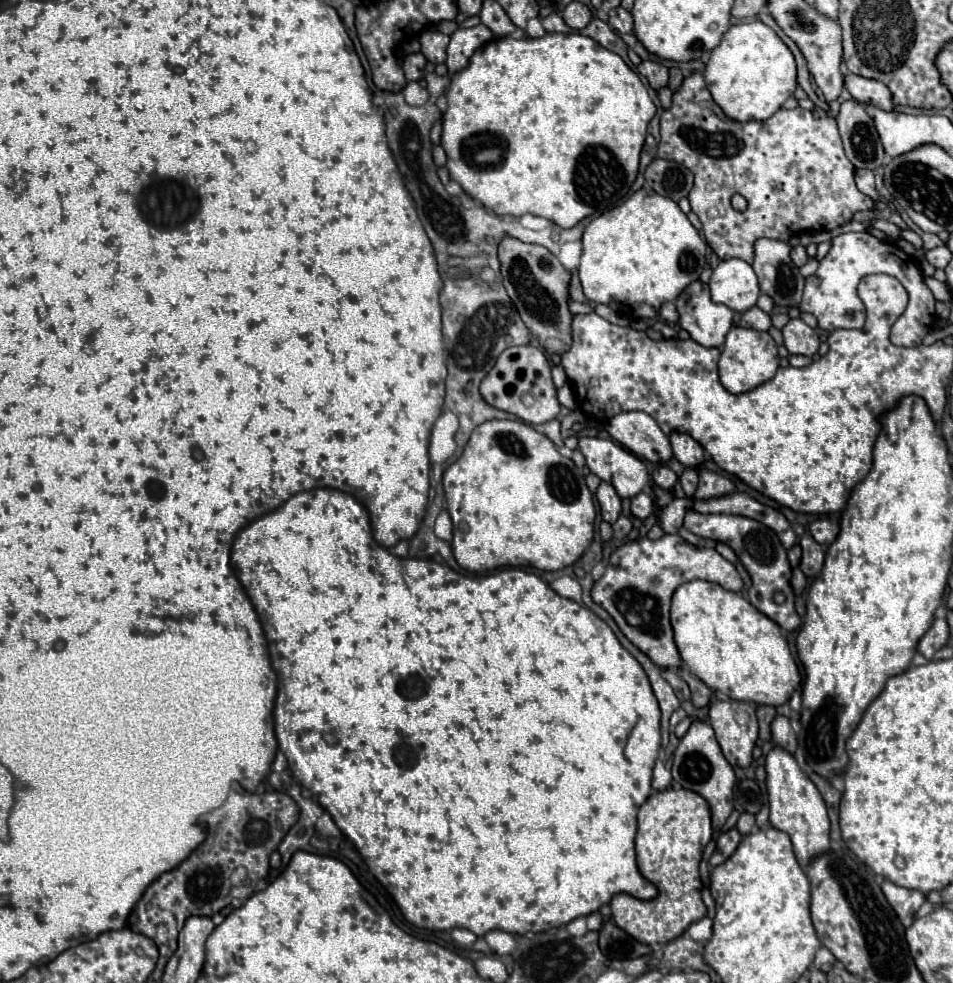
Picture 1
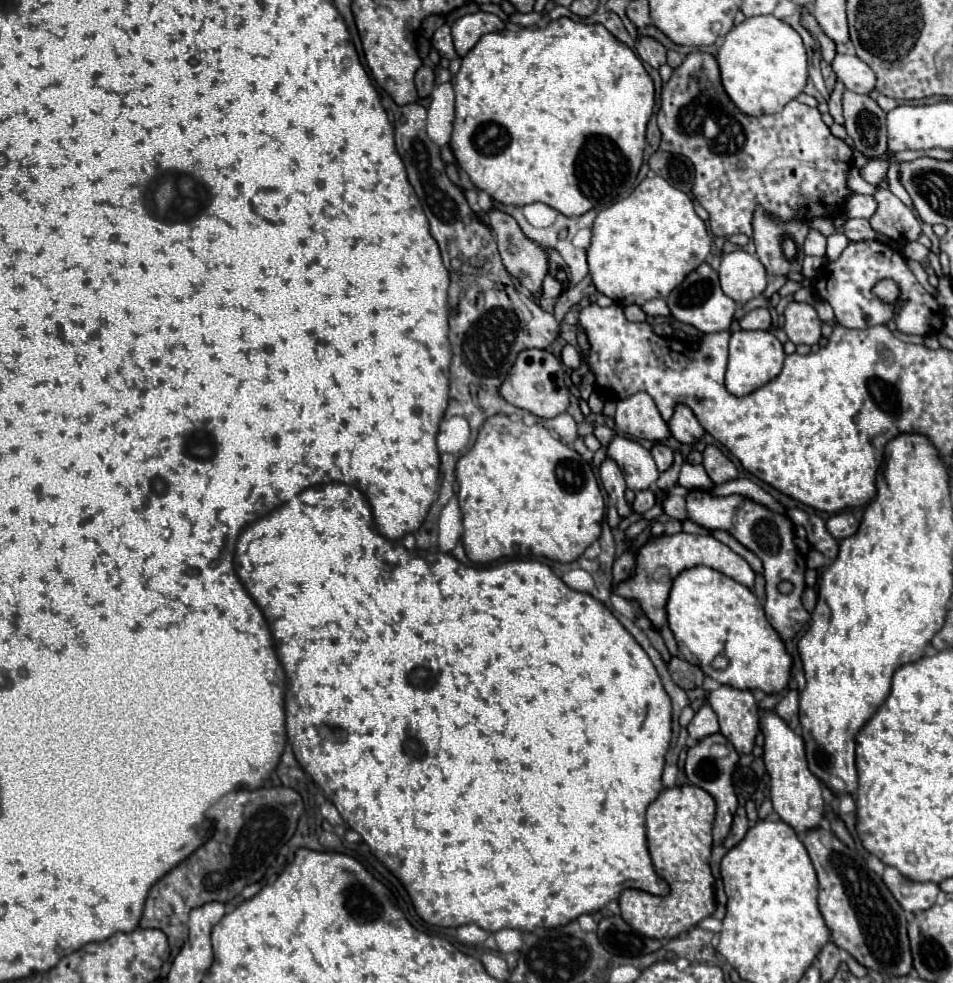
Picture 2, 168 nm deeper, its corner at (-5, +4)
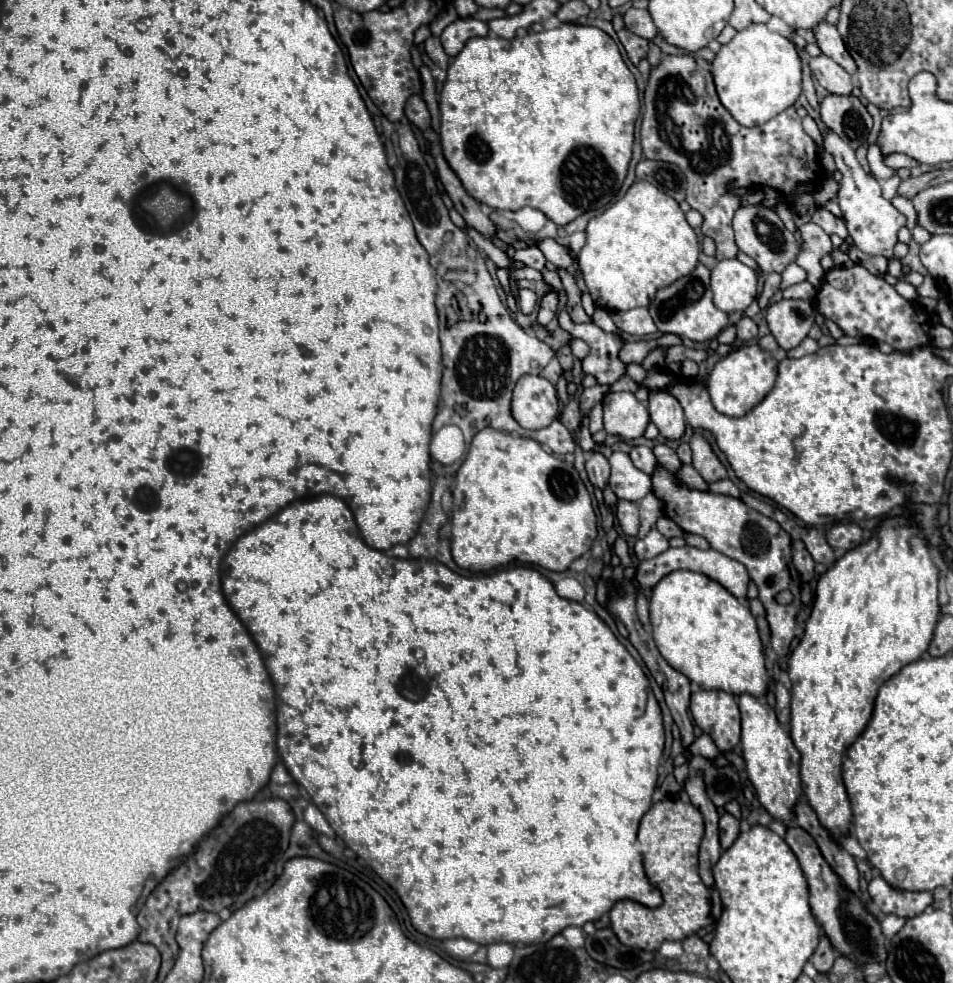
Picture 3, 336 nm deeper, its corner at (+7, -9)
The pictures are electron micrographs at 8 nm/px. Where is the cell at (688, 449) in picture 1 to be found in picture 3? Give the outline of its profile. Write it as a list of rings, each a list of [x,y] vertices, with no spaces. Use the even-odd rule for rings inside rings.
[[[650,390],[648,394],[648,412],[650,420],[656,424],[660,434],[668,440],[678,440],[684,434],[684,412],[680,402],[666,390]]]

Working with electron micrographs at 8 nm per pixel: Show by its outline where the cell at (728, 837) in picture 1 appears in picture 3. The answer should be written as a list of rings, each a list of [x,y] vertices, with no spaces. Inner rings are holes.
[[[728,812],[722,814],[720,816],[720,846],[722,846],[722,850],[732,846],[732,842],[738,836],[738,832],[740,832],[738,820],[732,814],[728,814]]]

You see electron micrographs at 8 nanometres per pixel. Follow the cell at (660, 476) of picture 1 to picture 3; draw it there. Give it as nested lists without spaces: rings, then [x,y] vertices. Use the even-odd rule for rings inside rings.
[[[634,446],[630,450],[630,458],[632,458],[634,466],[646,474],[652,474],[652,470],[656,468],[656,458],[648,446]]]

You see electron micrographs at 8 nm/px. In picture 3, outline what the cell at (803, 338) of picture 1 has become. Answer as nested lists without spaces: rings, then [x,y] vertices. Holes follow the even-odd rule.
[[[780,300],[766,310],[766,322],[780,348],[796,348],[812,328],[816,306],[812,300]]]

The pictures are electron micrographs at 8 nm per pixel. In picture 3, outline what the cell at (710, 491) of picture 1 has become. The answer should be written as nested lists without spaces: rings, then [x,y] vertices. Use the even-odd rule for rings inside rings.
[[[694,434],[690,440],[690,448],[692,448],[692,466],[702,474],[702,478],[710,484],[716,480],[726,478],[726,468],[724,464],[718,460],[718,456],[712,452],[710,444],[706,442],[704,436]]]

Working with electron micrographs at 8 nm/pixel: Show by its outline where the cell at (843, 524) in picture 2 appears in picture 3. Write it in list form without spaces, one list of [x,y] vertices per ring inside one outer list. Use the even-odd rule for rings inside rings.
[[[840,522],[840,524],[834,524],[834,526],[828,530],[826,538],[828,538],[828,544],[830,544],[832,548],[852,550],[852,548],[856,548],[858,544],[862,544],[864,532],[862,532],[862,528],[860,528],[858,524],[842,524],[842,522]]]

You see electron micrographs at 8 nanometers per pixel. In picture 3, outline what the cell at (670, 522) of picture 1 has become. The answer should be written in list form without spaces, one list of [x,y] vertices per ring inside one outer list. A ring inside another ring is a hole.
[[[652,528],[652,530],[646,534],[646,538],[642,538],[642,540],[636,542],[634,552],[636,552],[636,556],[638,556],[640,560],[648,560],[648,558],[654,558],[654,556],[666,552],[668,548],[670,548],[670,546],[668,546],[668,540],[666,540],[656,528]]]

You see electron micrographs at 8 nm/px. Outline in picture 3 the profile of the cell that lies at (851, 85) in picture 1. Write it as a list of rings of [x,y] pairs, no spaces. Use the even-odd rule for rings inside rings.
[[[826,54],[810,58],[808,64],[810,64],[812,74],[820,82],[820,86],[824,86],[828,92],[832,94],[850,94],[852,92],[852,76]]]

